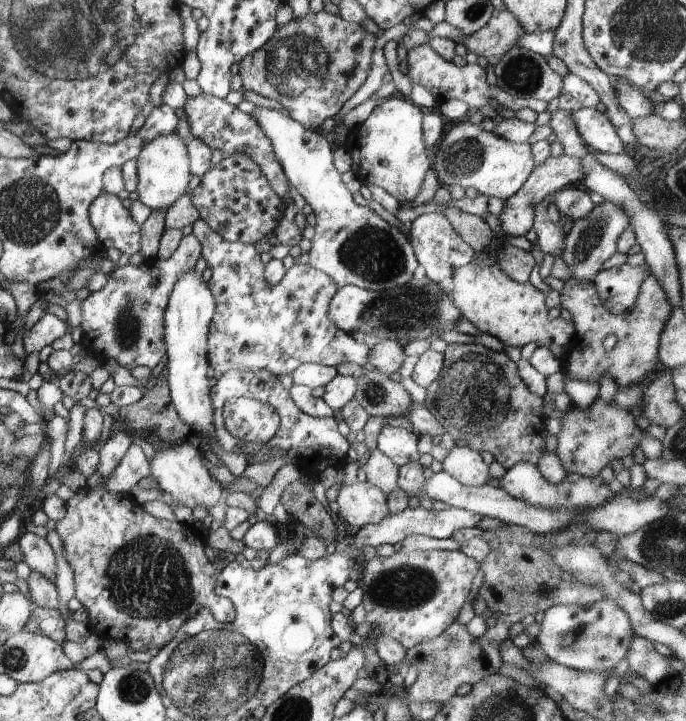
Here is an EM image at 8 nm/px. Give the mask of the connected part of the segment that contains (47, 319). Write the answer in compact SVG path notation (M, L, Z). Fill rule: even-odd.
M52 313L40 317L30 330L24 330L22 346L25 356L40 352L44 346L50 346L56 338L62 338L66 332L70 332L70 328L62 318Z

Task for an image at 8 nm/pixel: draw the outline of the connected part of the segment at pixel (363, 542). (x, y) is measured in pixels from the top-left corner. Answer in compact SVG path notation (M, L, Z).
M409 505L402 511L397 513L390 513L386 518L383 518L378 524L367 524L363 526L354 535L354 546L356 548L382 546L382 544L396 544L404 540L406 536L411 534L426 534L432 538L451 538L452 533L460 528L476 527L478 521L483 518L479 514L459 509L458 507L448 507L444 510L436 510L436 508L422 507L422 505L414 508Z

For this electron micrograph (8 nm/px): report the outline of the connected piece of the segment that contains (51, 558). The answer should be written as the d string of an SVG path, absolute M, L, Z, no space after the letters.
M29 531L22 532L17 541L24 555L23 561L34 573L52 581L57 575L57 564L54 551L48 541Z

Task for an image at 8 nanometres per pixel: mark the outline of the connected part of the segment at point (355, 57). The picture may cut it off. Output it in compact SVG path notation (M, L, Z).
M322 10L317 13L309 11L308 14L303 19L294 19L292 18L283 28L278 30L277 35L269 40L264 47L259 48L256 52L253 52L252 55L246 55L239 63L239 75L242 78L242 91L252 90L260 96L266 96L266 98L274 98L284 106L284 108L289 113L289 116L292 117L295 121L298 121L300 124L306 125L308 128L313 130L321 131L321 124L326 120L326 118L336 118L336 114L340 112L342 104L354 96L358 92L358 88L364 84L368 72L370 72L370 58L372 58L372 50L374 50L374 44L376 44L376 37L371 34L367 34L365 29L361 24L352 24L350 21L345 21L340 18L340 16L335 16L331 13L328 13L325 10Z

